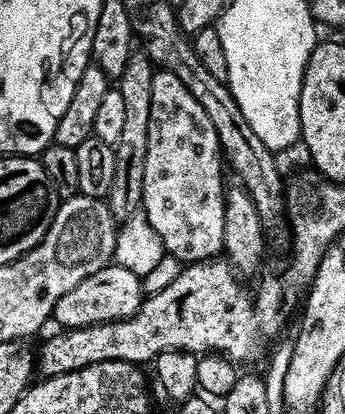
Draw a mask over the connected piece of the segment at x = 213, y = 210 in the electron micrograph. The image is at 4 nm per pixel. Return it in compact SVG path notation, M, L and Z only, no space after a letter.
M157 70L150 97L150 139L146 142L142 211L150 226L154 226L158 238L162 238L165 253L185 265L219 257L225 251L224 170L226 174L226 160L220 150L214 122L210 122L206 110L198 106L194 94L190 94L190 90L186 90L186 86L182 86L182 82L174 78L174 74Z

